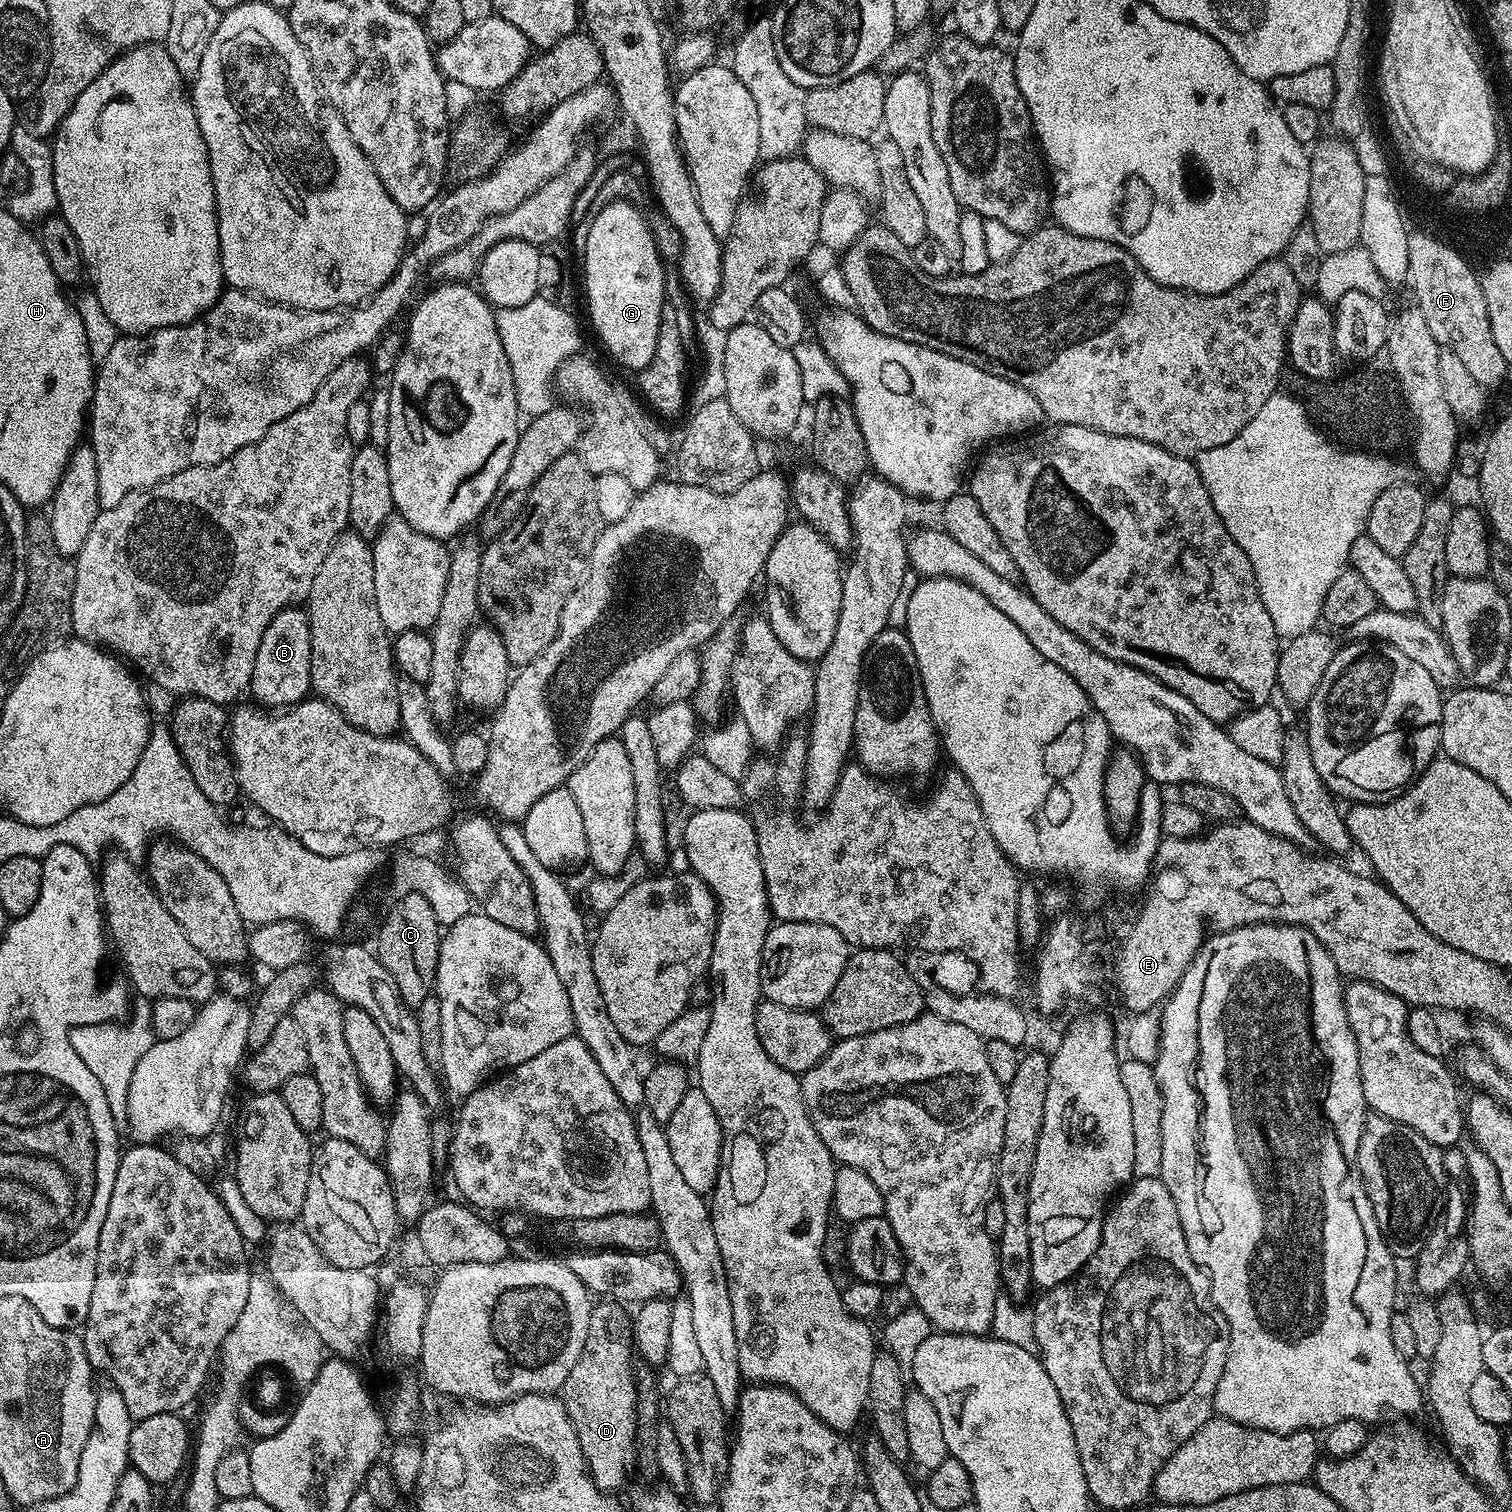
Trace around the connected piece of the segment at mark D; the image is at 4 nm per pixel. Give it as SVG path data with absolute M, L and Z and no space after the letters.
M600 1302L592 1309L590 1330L570 1378L566 1378L562 1389L564 1409L578 1434L578 1446L582 1446L584 1461L588 1463L588 1472L592 1480L603 1492L615 1493L615 1488L624 1484L628 1476L628 1459L632 1456L632 1447L636 1444L636 1377L634 1375L634 1341L629 1317L624 1317L625 1310L616 1302Z

